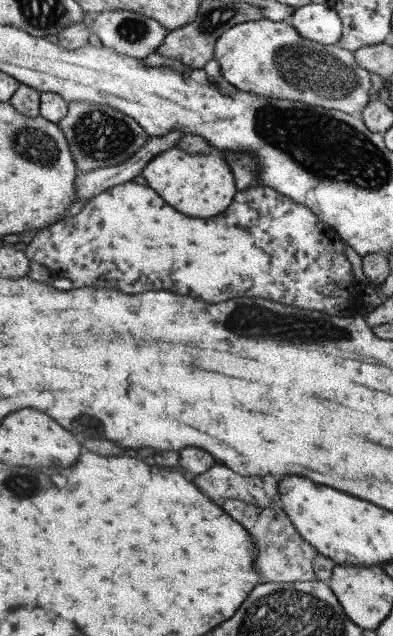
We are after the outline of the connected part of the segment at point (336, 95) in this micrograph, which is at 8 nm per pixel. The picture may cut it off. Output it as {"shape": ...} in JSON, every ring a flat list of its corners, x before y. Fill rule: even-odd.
{"shape":[[263,18,234,25,214,45,214,58,220,65,224,79,239,91,312,107,341,110,346,114,360,115,368,105,371,94,371,73,356,63,352,52,336,45,322,45,303,39,292,25]]}

